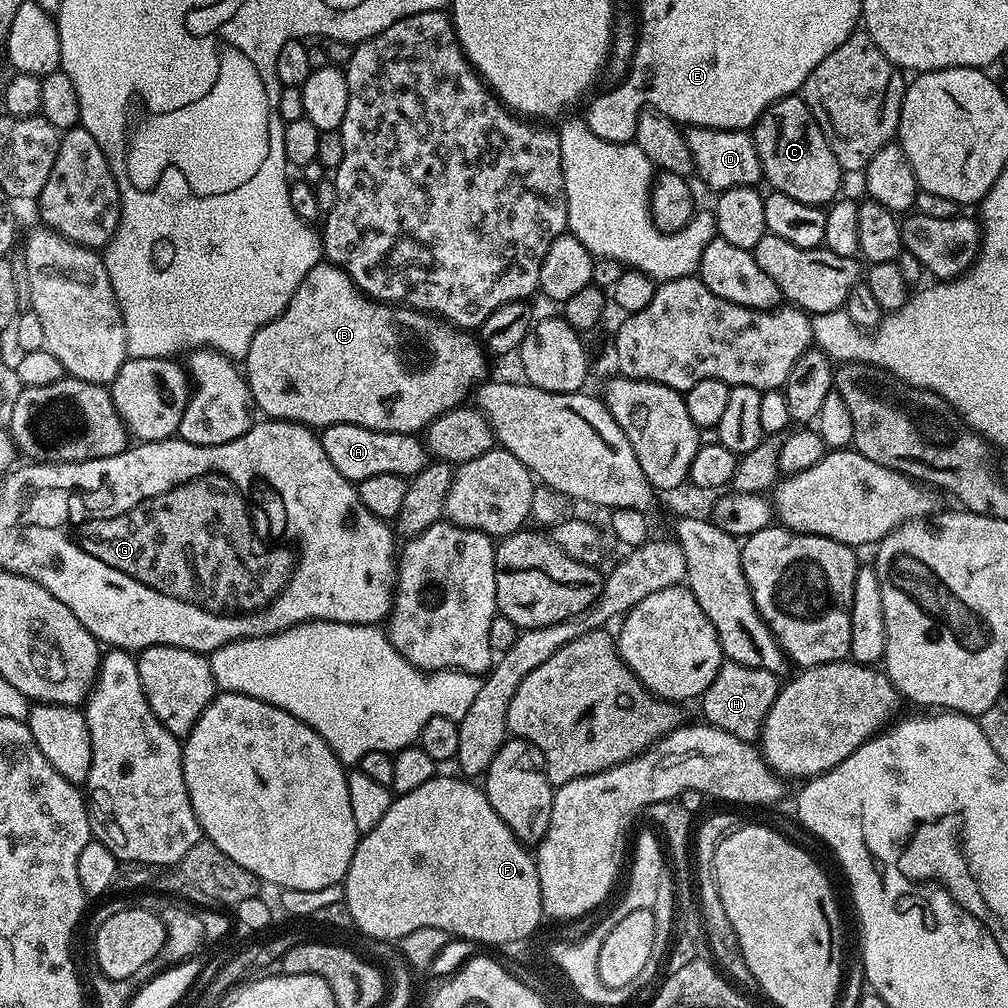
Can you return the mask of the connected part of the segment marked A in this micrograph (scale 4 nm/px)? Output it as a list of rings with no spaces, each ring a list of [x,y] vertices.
[[[332,424],[319,433],[326,458],[334,462],[334,470],[347,480],[359,482],[374,478],[374,474],[398,474],[411,478],[430,462],[430,453],[421,437],[403,432],[375,432],[353,424]]]

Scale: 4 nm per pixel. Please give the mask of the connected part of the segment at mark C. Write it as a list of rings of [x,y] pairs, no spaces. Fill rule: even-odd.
[[[799,95],[775,100],[757,118],[751,134],[764,171],[763,179],[766,184],[768,180],[767,187],[771,191],[786,194],[803,204],[817,206],[827,206],[841,195],[842,170],[838,166],[838,158],[834,158],[834,150],[830,150],[826,134],[822,134],[814,114]]]

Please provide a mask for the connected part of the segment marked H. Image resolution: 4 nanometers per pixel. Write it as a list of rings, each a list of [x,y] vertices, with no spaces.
[[[724,662],[718,674],[714,674],[714,682],[710,682],[703,696],[699,697],[698,705],[704,711],[703,719],[707,723],[718,730],[726,730],[726,734],[734,734],[734,738],[756,742],[764,728],[766,714],[770,714],[770,706],[774,706],[774,698],[781,687],[778,676],[768,670]]]

